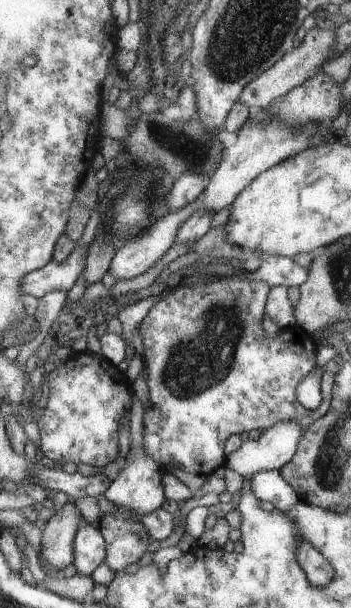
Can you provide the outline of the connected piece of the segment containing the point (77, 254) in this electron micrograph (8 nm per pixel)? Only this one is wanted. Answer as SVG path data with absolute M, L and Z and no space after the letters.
M77 241L74 249L63 262L57 264L49 261L45 266L28 272L20 282L21 297L30 294L38 299L49 291L68 291L75 282L80 261L84 258L83 248Z

